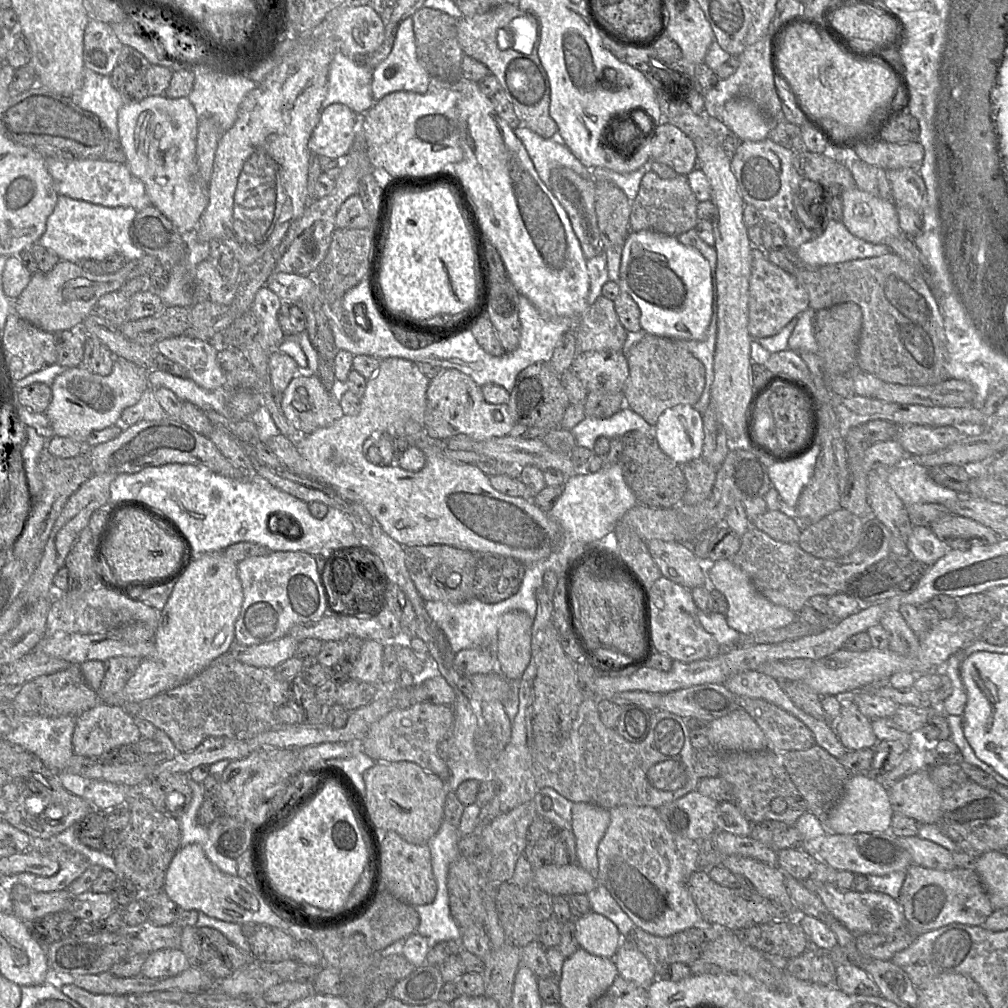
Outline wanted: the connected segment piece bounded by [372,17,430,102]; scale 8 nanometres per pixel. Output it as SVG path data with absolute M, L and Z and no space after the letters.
M407 17L397 30L393 47L388 57L373 71L372 94L374 102L395 91L424 94L429 90L429 82L430 75L417 56L413 19L412 17Z

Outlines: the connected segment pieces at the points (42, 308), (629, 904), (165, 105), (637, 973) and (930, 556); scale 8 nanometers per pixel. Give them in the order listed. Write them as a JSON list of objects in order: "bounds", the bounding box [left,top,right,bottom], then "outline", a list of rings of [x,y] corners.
[{"bounds":[14,255,159,332],"outline":[[[150,255],[127,261],[113,274],[95,275],[85,271],[78,263],[60,260],[50,271],[31,275],[28,285],[16,300],[14,311],[22,319],[46,332],[60,332],[80,328],[83,320],[91,313],[98,299],[109,292],[119,290],[127,280],[134,276],[151,272],[159,261]]]},{"bounds":[598,806,701,936],"outline":[[[650,806],[608,809],[609,826],[598,849],[598,884],[602,884],[633,923],[644,931],[669,936],[701,921],[688,889],[688,879],[698,868],[698,841],[672,832]]]},{"bounds":[117,95,208,233],"outline":[[[149,95],[141,101],[125,103],[118,111],[117,124],[119,140],[126,156],[125,164],[130,172],[143,182],[151,205],[164,214],[180,233],[196,229],[208,204],[208,184],[202,180],[198,170],[196,159],[198,117],[189,99]]]},{"bounds":[613,938,655,988],"outline":[[[623,938],[613,957],[618,974],[624,979],[648,988],[655,980],[655,971],[647,957],[629,939]]]},{"bounds":[906,527,950,565],"outline":[[[913,527],[906,546],[914,560],[933,565],[950,551],[928,527]]]}]

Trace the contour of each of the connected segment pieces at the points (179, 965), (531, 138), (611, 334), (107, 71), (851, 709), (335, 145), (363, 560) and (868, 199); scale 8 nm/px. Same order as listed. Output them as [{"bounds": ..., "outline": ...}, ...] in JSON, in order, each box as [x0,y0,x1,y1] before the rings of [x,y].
[{"bounds":[141,949,189,978],"outline":[[[161,949],[146,955],[141,975],[147,978],[167,978],[189,967],[187,957],[180,949]]]},{"bounds":[513,125,593,189],"outline":[[[522,125],[513,132],[524,145],[538,176],[549,189],[550,174],[556,167],[569,168],[582,178],[593,178],[591,170],[558,139],[545,139]]]},{"bounds":[575,296,627,351],"outline":[[[599,296],[579,320],[575,332],[577,351],[622,351],[627,335],[615,312],[614,302]]]},{"bounds":[84,17,123,76],"outline":[[[93,17],[90,18],[84,32],[84,67],[98,74],[109,76],[118,63],[123,44],[110,24]]]},{"bounds":[831,701,878,751],"outline":[[[843,701],[838,720],[831,724],[846,751],[874,748],[878,743],[871,720],[852,701]]]},{"bounds":[308,103,356,160],"outline":[[[334,103],[322,110],[308,147],[311,154],[344,160],[354,140],[356,113],[348,106]]]},{"bounds":[321,546,387,617],"outline":[[[367,546],[340,548],[329,552],[321,573],[322,584],[329,598],[332,610],[343,611],[345,615],[356,616],[365,613],[377,617],[385,607],[387,578],[381,559]]]},{"bounds":[840,188,902,244],"outline":[[[858,188],[845,191],[840,196],[843,205],[842,223],[854,236],[871,244],[884,244],[887,238],[902,234],[897,207],[892,200],[877,198]]]}]

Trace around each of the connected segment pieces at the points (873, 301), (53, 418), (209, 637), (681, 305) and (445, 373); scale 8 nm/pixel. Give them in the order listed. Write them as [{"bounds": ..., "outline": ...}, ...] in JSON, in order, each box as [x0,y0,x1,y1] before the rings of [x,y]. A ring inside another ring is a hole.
[{"bounds":[766,247,947,386],"outline":[[[788,247],[766,252],[774,265],[793,275],[809,295],[809,306],[819,311],[845,302],[853,302],[862,310],[862,329],[857,353],[857,369],[887,384],[932,386],[947,380],[945,370],[946,336],[937,301],[922,276],[893,252],[864,259],[811,266]]]},{"bounds":[44,357,149,445],"outline":[[[114,357],[113,369],[107,376],[93,374],[82,367],[69,368],[58,375],[51,385],[52,400],[44,413],[55,436],[71,438],[86,445],[86,440],[93,431],[119,424],[123,410],[135,405],[149,386],[147,372],[123,357]]]},{"bounds":[154,552,243,682],"outline":[[[224,552],[194,555],[187,570],[175,583],[165,607],[161,610],[154,637],[155,659],[183,682],[194,678],[217,658],[225,655],[235,642],[235,622],[243,603],[243,589],[237,564]]]},{"bounds":[618,230,713,340],"outline":[[[649,230],[630,232],[624,242],[618,285],[640,308],[641,329],[652,335],[701,340],[712,317],[713,289],[709,262],[674,236]]]},{"bounds":[424,369,514,440],"outline":[[[443,369],[431,379],[427,391],[424,428],[434,439],[447,440],[456,435],[467,435],[474,440],[486,440],[509,435],[514,421],[508,404],[490,404],[483,396],[482,387],[457,369]]]}]

